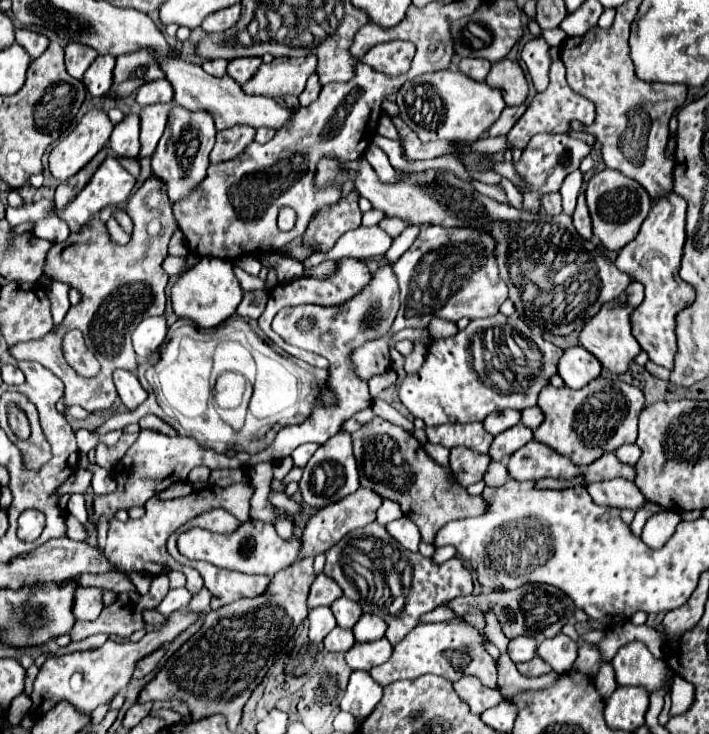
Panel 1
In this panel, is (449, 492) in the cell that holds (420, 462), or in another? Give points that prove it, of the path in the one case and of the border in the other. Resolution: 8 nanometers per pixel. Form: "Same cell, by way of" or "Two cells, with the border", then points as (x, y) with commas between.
Same cell, by way of (434, 478)

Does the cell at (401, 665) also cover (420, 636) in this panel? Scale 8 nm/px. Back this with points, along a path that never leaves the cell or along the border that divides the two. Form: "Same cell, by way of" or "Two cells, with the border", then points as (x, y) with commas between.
Same cell, by way of (407, 662), (410, 649)

